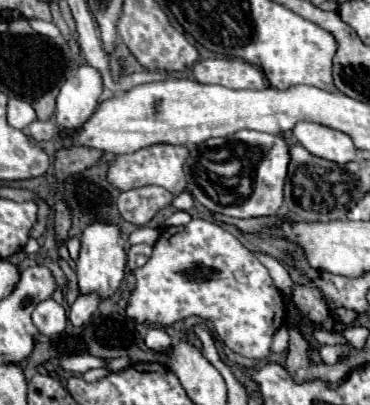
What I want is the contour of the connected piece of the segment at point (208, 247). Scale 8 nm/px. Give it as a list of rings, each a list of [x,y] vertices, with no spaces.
[[[194,218],[190,220],[188,226],[178,226],[178,228],[164,228],[158,242],[154,244],[154,252],[150,260],[142,266],[136,268],[134,272],[136,286],[130,290],[130,300],[126,306],[126,314],[136,320],[138,324],[160,324],[160,326],[170,326],[182,318],[188,316],[200,316],[204,320],[214,322],[214,328],[220,336],[220,340],[234,352],[254,358],[254,360],[264,360],[268,354],[260,354],[260,350],[270,352],[272,346],[272,336],[284,324],[286,318],[286,304],[278,288],[274,286],[266,266],[246,248],[238,238],[234,238],[230,232],[226,232],[222,226]]]

